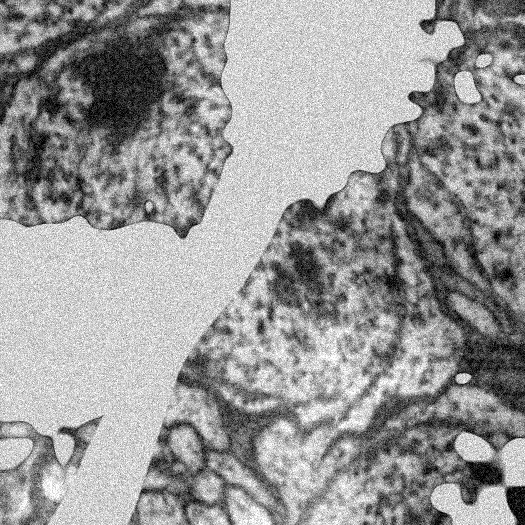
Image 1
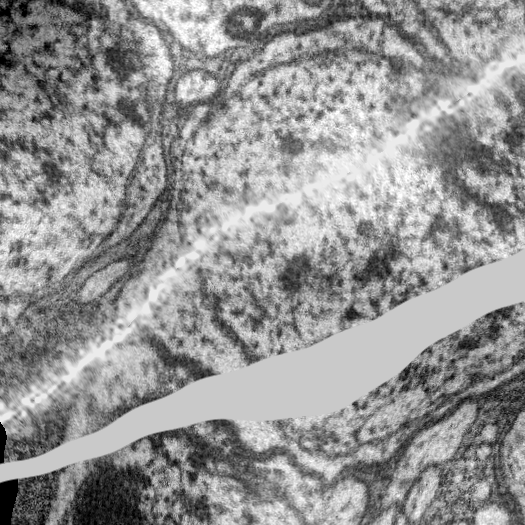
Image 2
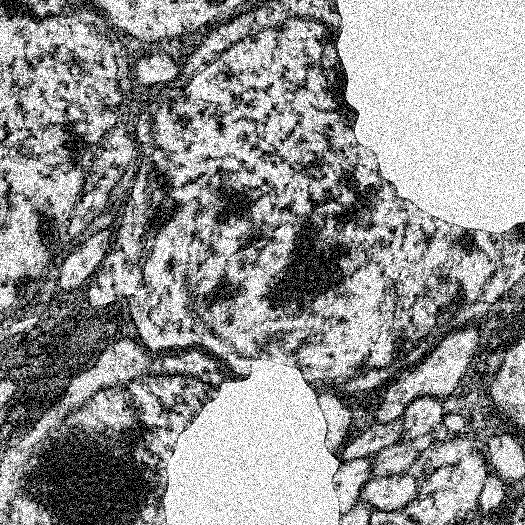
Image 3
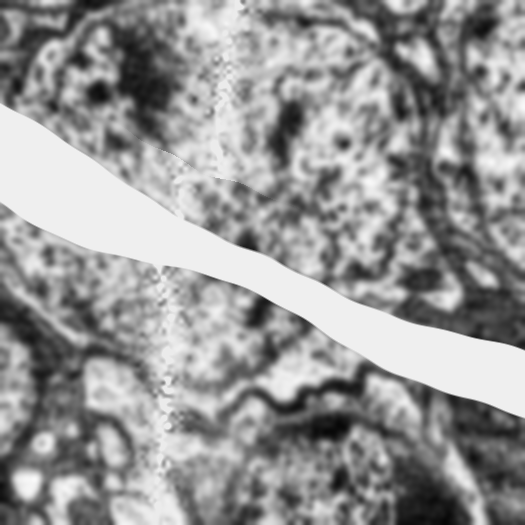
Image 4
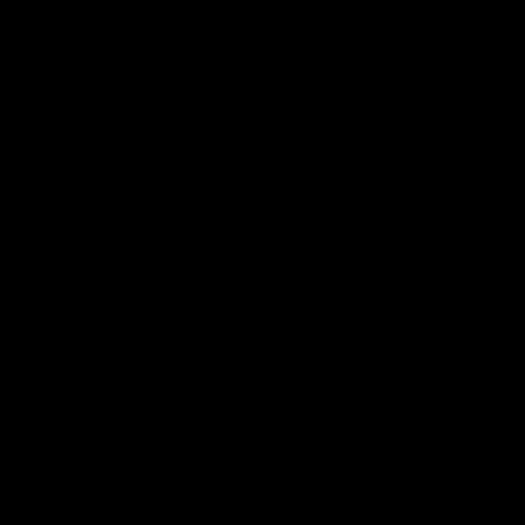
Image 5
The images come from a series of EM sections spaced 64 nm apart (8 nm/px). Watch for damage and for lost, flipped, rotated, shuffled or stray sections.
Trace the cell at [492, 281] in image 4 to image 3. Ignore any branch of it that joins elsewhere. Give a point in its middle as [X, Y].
[86, 261]

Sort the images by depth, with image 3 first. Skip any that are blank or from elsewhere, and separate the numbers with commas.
3, 1, 2, 4

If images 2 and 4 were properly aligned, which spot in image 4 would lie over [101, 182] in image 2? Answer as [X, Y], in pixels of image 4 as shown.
[503, 190]

